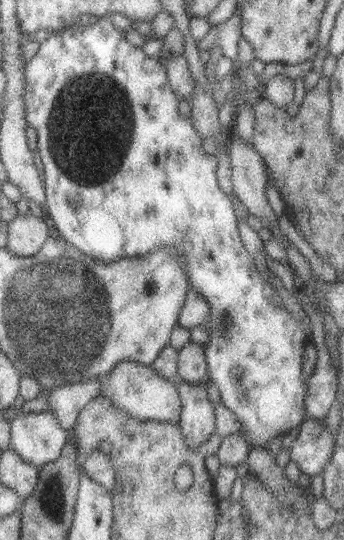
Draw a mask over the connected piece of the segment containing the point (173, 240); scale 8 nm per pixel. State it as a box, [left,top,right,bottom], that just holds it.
[24,17,308,447]

